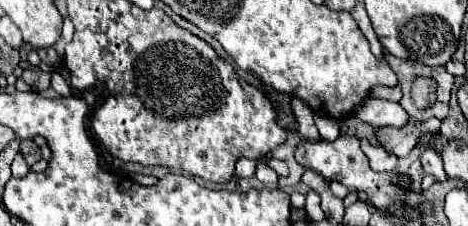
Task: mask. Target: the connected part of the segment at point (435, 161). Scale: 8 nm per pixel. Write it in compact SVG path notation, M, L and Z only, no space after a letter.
M431 147L427 149L423 155L420 156L421 166L425 173L431 173L437 177L437 181L445 181L447 175L443 171L443 161L441 161L441 155Z

